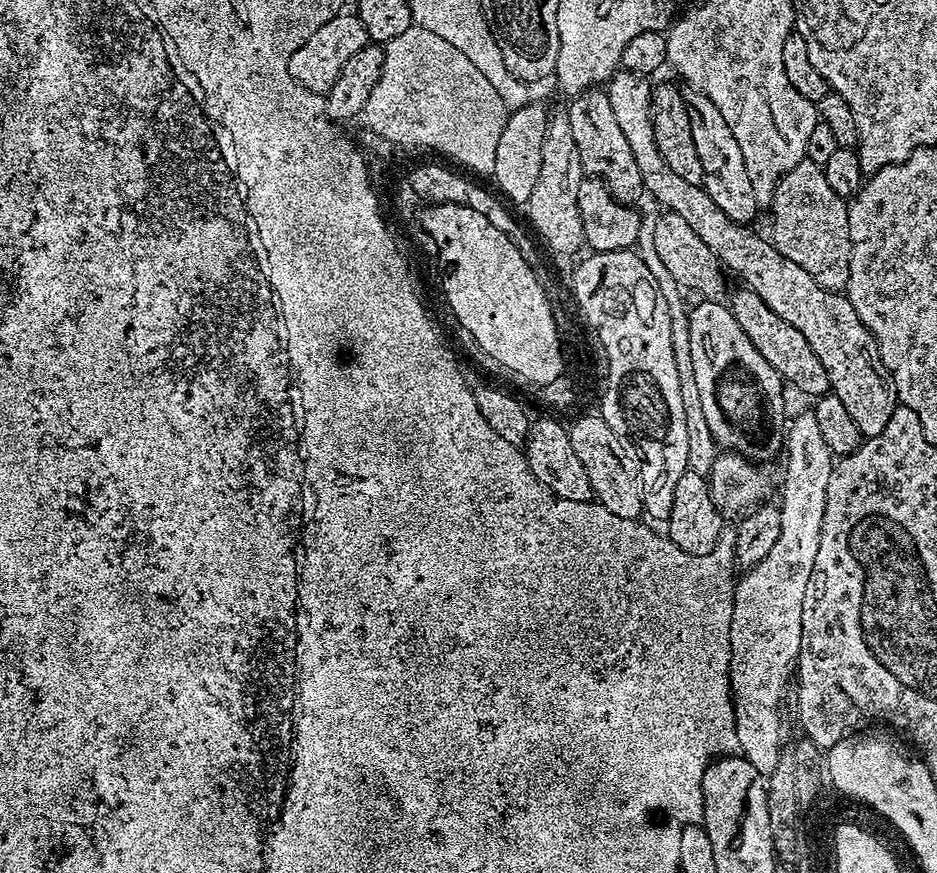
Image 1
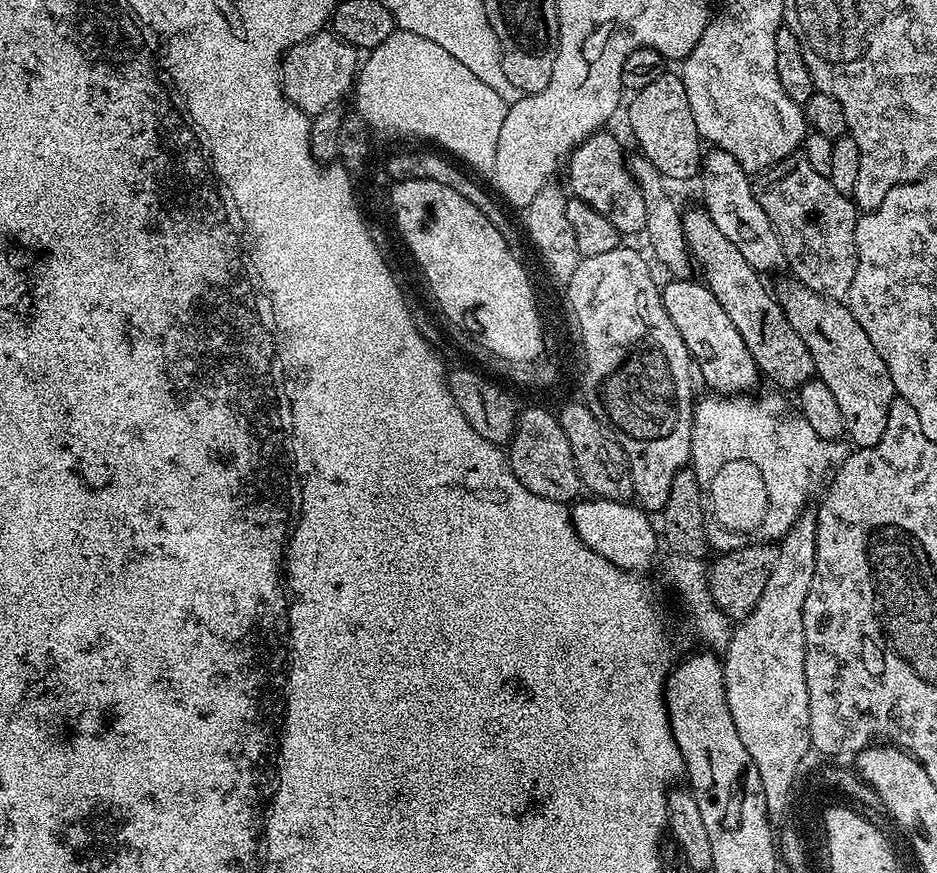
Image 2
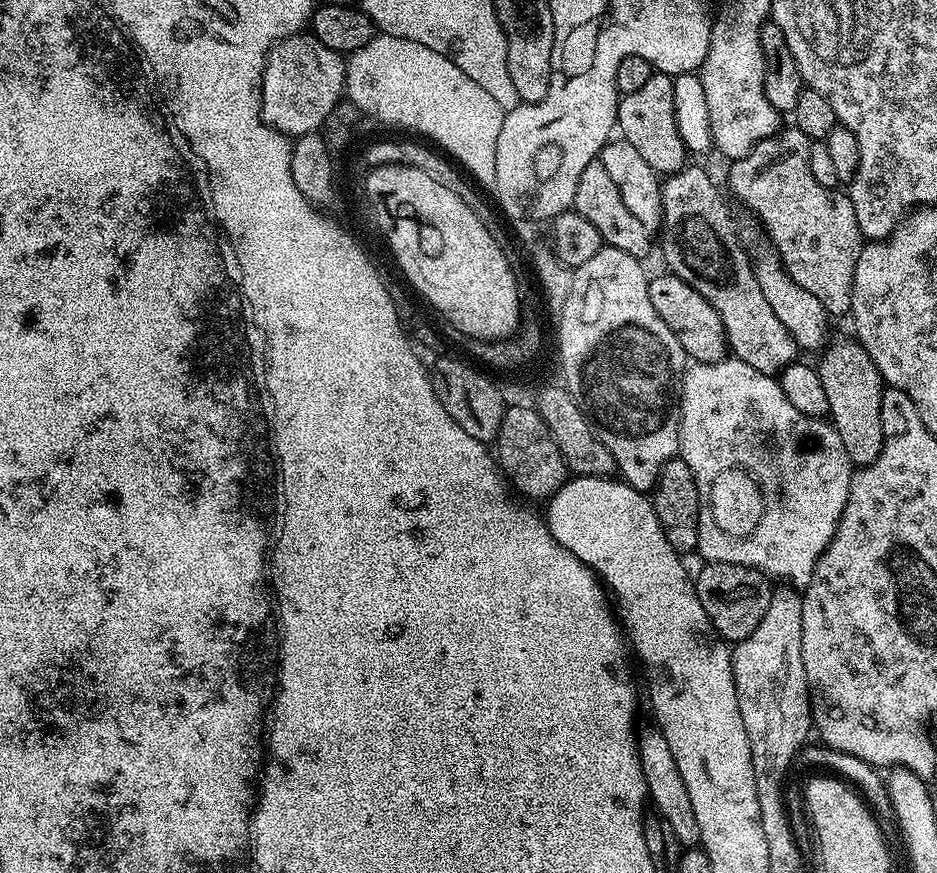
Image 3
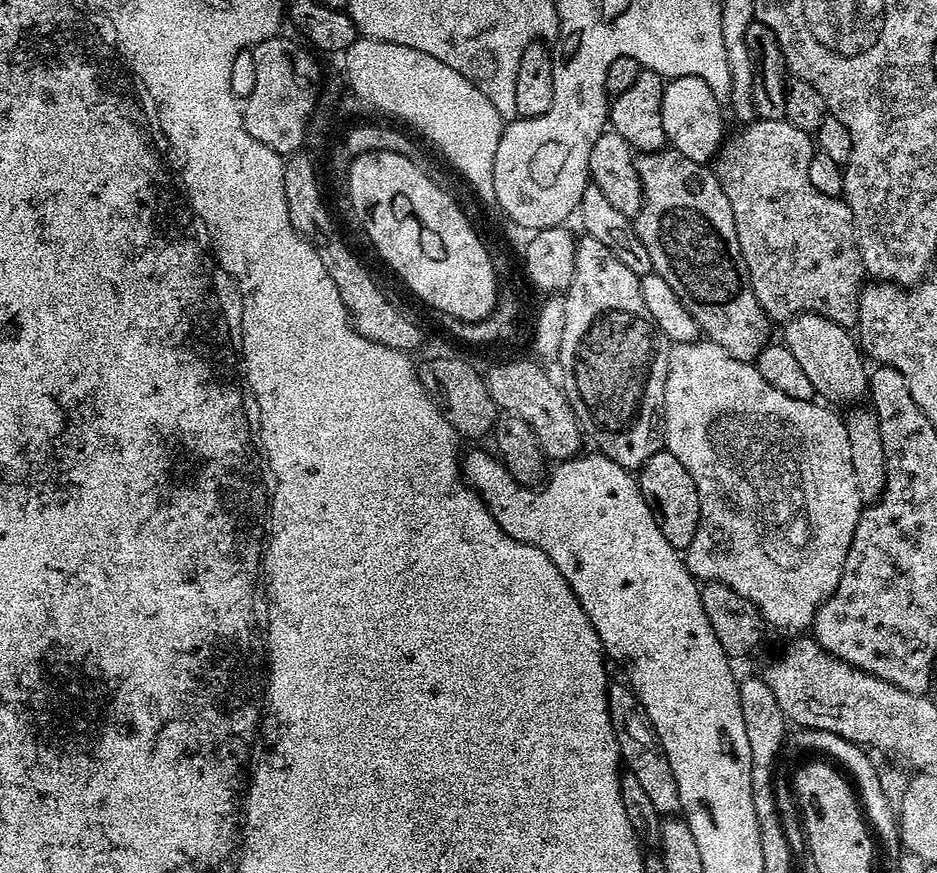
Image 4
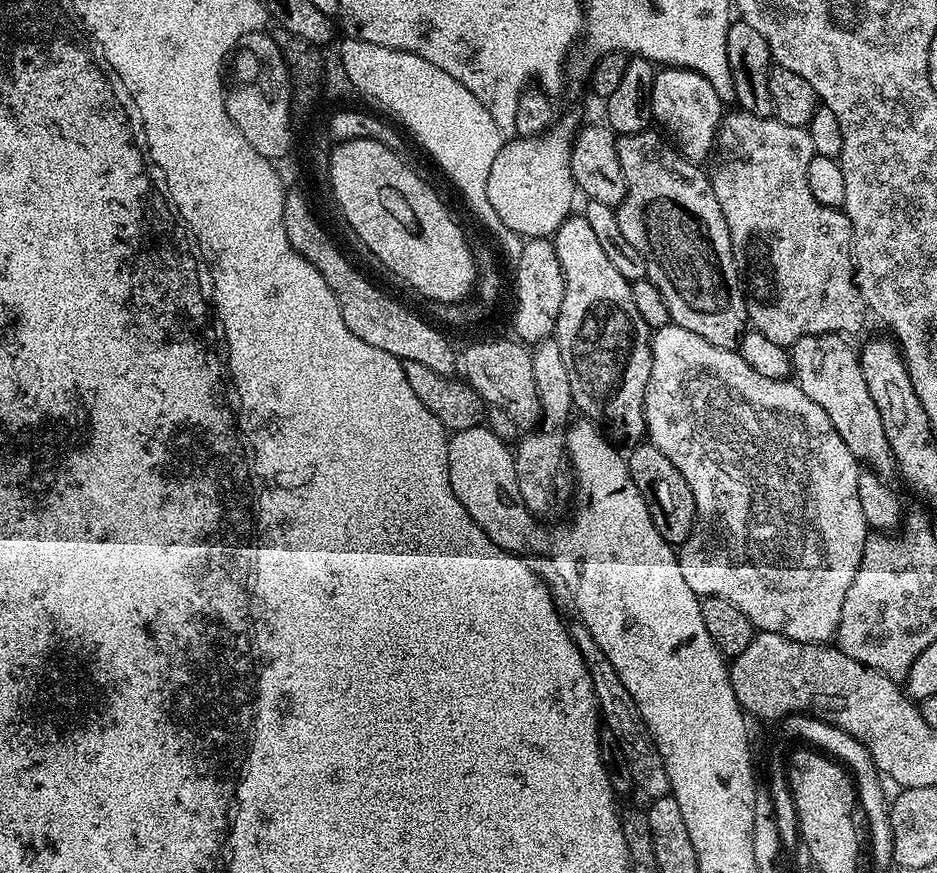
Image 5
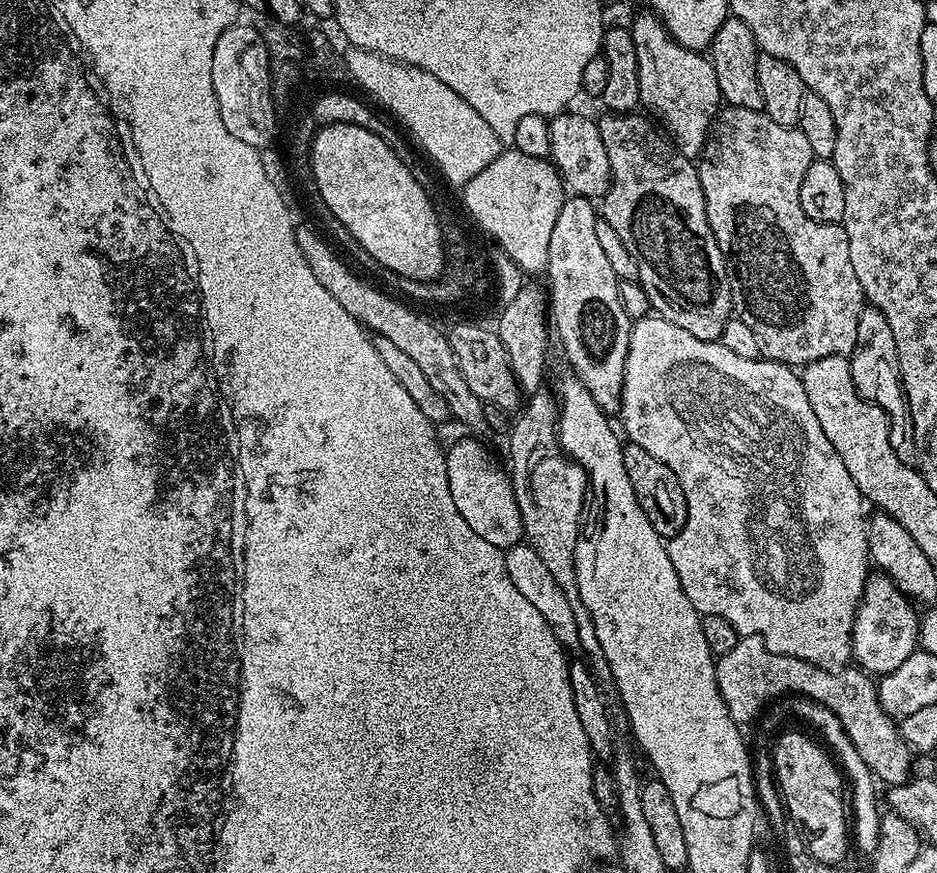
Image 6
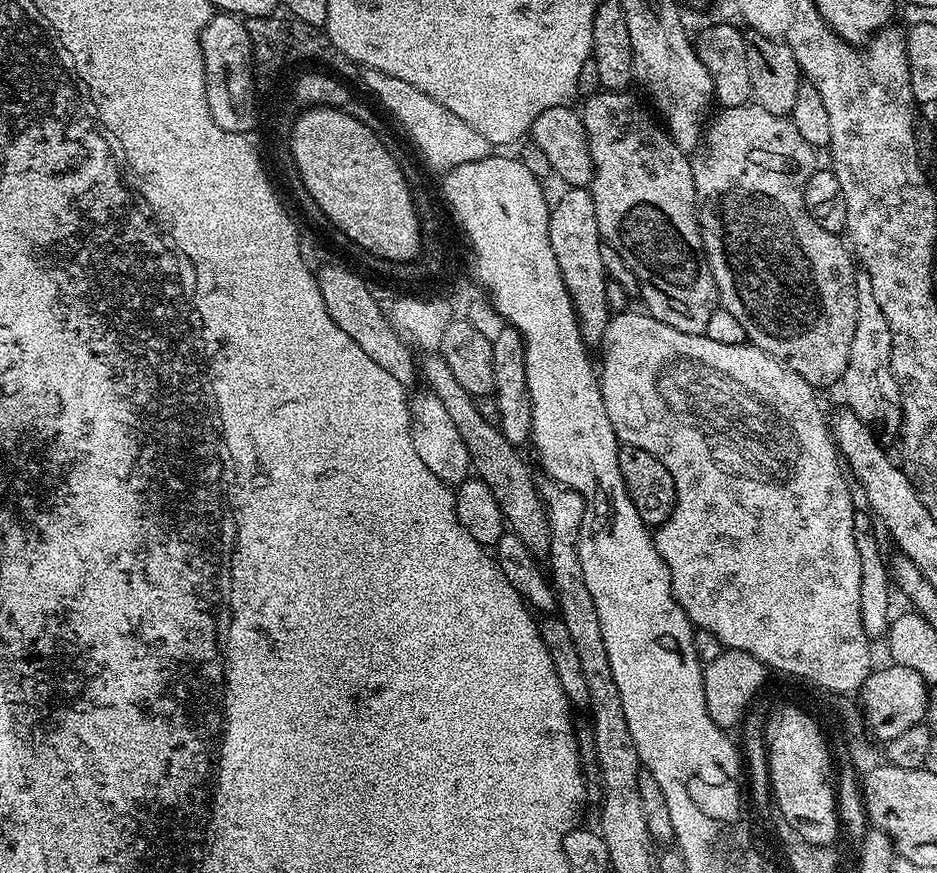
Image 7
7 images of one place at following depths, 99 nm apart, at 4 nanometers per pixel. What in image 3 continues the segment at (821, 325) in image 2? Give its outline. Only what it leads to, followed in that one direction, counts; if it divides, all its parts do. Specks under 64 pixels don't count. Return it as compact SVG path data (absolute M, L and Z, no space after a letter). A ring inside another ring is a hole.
M855 339L834 340L819 353L821 356L820 364L818 363L822 386L826 389L828 416L832 427L838 430L838 438L842 438L842 446L846 446L846 454L851 458L853 465L867 466L876 461L882 450L884 441L882 438L882 394L886 385L884 379L880 377L878 366L874 366L870 354L866 354L864 347Z

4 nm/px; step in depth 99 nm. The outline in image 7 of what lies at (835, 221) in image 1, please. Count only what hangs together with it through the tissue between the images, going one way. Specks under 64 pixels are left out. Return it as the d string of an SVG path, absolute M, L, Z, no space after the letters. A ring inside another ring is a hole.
M749 102L738 106L737 108L725 108L715 113L714 119L704 129L703 139L697 145L694 152L691 153L692 173L694 174L694 190L696 191L696 210L700 217L700 233L702 234L702 242L704 243L704 253L708 259L710 270L714 274L714 282L718 286L718 294L720 295L719 307L730 310L730 314L734 314L734 318L738 318L739 324L742 326L745 337L754 346L758 346L766 354L770 354L775 360L779 360L790 370L794 370L802 378L806 378L806 382L810 382L813 388L823 390L827 384L843 381L844 371L848 365L850 358L850 342L854 342L854 322L858 322L858 290L856 289L856 274L858 271L857 265L854 263L853 253L850 251L849 245L837 233L830 230L822 230L822 226L818 226L818 222L814 222L814 218L810 218L810 214L806 210L806 198L804 191L806 190L806 182L810 182L810 174L816 171L818 167L817 149L811 148L806 142L806 138L802 138L802 134L798 134L798 126L794 126L791 119L787 116L779 116L778 114L770 114L770 110L762 110L760 105L755 102Z

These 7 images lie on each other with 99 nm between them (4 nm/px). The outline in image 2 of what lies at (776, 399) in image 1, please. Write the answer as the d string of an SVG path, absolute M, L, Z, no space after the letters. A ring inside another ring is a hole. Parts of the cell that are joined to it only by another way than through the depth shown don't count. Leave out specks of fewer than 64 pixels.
M672 278L668 285L663 285L664 309L670 314L670 322L682 334L682 342L686 342L688 354L694 361L695 371L709 384L711 391L716 394L744 394L755 386L758 381L758 369L750 350L746 350L746 342L742 342L742 334L730 322L726 310L718 306L718 298L708 289L707 284L692 280L693 278Z

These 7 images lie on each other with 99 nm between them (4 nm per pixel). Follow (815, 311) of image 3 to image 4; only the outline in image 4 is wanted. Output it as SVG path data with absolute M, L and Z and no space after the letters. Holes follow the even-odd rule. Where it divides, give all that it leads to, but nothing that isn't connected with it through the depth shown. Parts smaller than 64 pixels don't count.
M801 312L799 316L793 316L787 321L783 328L782 342L802 365L803 372L814 385L817 397L825 401L833 400L828 402L836 405L843 400L856 400L867 393L870 372L867 367L864 369L866 360L857 337L853 333L851 336L848 333L851 331L845 325L835 324L825 316L815 316L813 312Z

